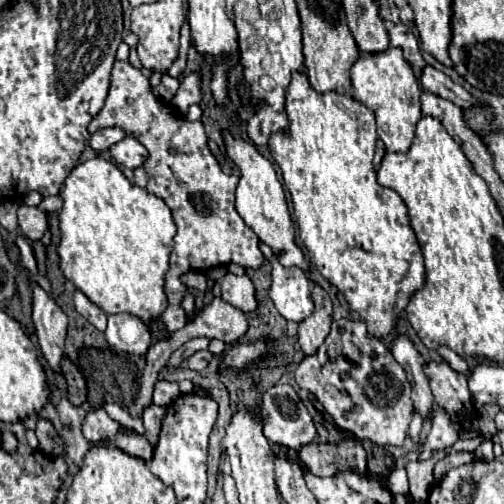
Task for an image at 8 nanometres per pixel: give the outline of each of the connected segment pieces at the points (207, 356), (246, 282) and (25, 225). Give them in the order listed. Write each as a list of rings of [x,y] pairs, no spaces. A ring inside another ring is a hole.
[[[200,350],[192,358],[188,358],[188,368],[190,370],[204,370],[210,360],[212,360],[212,354],[208,350]]]
[[[226,274],[222,278],[222,300],[226,300],[232,306],[236,306],[244,314],[254,312],[256,306],[258,306],[256,288],[254,288],[252,280],[246,274],[244,276]]]
[[[32,206],[18,208],[18,224],[20,224],[20,230],[26,234],[26,238],[30,238],[30,240],[40,240],[44,236],[44,232],[48,230],[46,214]]]

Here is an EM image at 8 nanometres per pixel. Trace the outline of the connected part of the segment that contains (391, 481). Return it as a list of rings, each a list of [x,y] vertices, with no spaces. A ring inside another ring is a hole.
[[[402,464],[390,472],[390,476],[386,478],[386,484],[392,494],[406,494],[408,492],[408,478],[406,478],[406,470]]]

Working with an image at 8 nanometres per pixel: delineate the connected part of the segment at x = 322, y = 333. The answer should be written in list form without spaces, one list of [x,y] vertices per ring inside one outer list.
[[[312,284],[312,300],[314,300],[314,312],[300,324],[298,330],[298,344],[304,356],[316,354],[318,346],[330,334],[330,324],[332,324],[330,296],[318,284]]]

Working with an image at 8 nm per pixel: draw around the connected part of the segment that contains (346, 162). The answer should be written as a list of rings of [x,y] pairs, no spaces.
[[[294,72],[286,92],[288,126],[270,136],[268,148],[282,168],[284,184],[290,190],[300,238],[308,248],[312,264],[330,280],[348,300],[348,304],[366,320],[368,332],[376,338],[388,336],[408,298],[424,284],[424,262],[416,236],[408,222],[404,200],[390,188],[376,182],[372,166],[376,146],[374,112],[352,96],[338,92],[316,92],[304,72]]]

